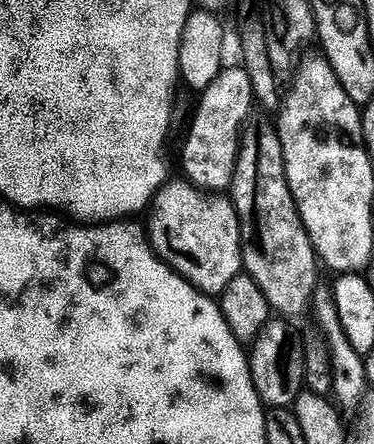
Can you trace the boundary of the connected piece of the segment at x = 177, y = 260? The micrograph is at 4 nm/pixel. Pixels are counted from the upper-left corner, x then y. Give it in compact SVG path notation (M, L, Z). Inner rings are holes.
M166 181L151 203L147 217L147 237L149 245L157 253L161 261L166 262L175 273L186 278L195 289L210 296L219 296L235 280L237 274L242 273L241 260L241 225L237 219L237 210L232 201L225 196L214 196L204 190L198 190L192 182Z

